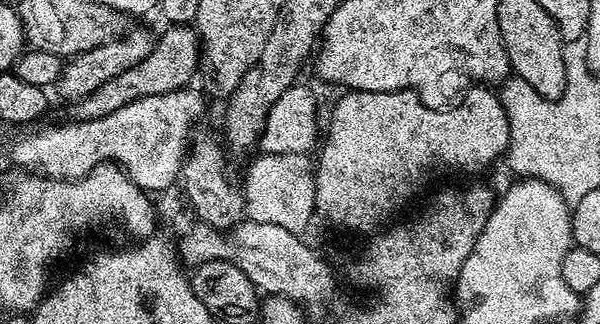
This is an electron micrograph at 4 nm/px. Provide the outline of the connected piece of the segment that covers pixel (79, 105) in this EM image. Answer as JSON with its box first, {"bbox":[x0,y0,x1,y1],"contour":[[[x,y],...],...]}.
{"bbox":[67,25,200,121],"contour":[[[168,25],[158,35],[150,49],[150,57],[138,61],[126,73],[118,73],[118,77],[110,77],[94,93],[75,100],[68,111],[67,118],[72,121],[90,121],[106,117],[106,113],[114,113],[114,109],[122,109],[122,105],[130,105],[130,101],[138,101],[142,97],[154,97],[171,91],[183,91],[188,83],[198,75],[200,65],[200,36],[188,25]]]}

